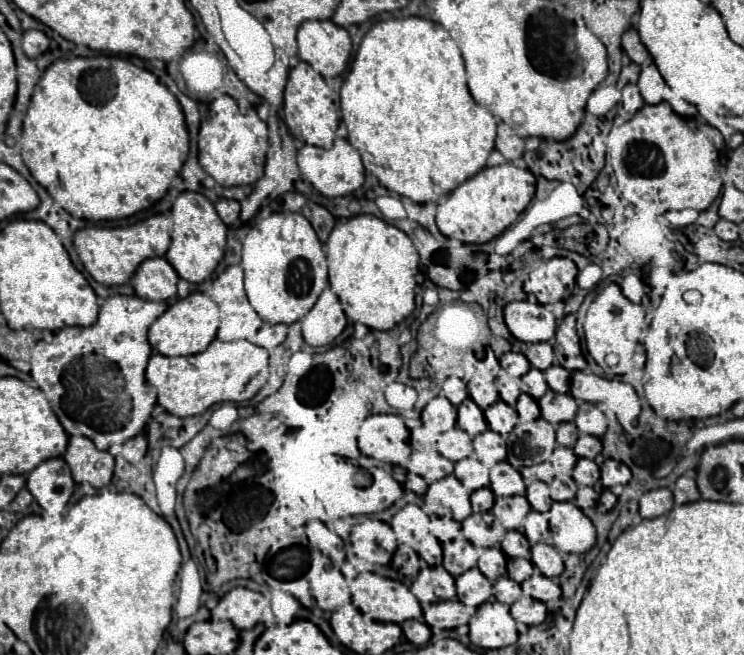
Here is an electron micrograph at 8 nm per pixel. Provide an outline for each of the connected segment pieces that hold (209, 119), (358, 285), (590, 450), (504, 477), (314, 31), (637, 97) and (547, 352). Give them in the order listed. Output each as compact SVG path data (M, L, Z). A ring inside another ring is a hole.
M220 96L208 104L208 110L200 122L198 160L204 172L210 174L220 186L254 184L264 174L266 150L268 128L254 108L242 112L236 100L230 96Z
M372 214L352 216L332 230L326 242L326 258L328 258L330 288L340 298L342 308L352 322L362 322L372 330L390 330L392 326L402 322L406 316L410 316L410 312L416 308L414 286L416 286L416 274L418 274L418 252L412 240L396 226Z
M582 434L578 438L578 442L574 444L574 454L582 456L582 458L594 458L602 452L602 444L598 438L592 438L592 436L586 436Z
M500 462L490 470L490 488L498 496L514 496L524 492L524 482L508 462Z
M308 20L298 28L298 56L322 76L340 74L352 54L350 34L332 20Z
M636 84L624 86L624 90L622 90L622 106L624 106L624 110L628 114L636 114L636 110L640 110L640 106L644 106L644 104L646 102L644 102L644 98L642 98Z
M538 342L538 344L536 344L536 364L532 364L532 366L544 370L544 368L548 368L552 362L554 362L552 346L546 344L546 342Z

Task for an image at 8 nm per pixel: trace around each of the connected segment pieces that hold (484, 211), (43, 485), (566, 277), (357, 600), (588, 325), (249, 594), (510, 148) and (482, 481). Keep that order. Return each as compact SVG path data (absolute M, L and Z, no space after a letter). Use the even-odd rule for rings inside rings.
M510 162L482 168L476 176L462 182L440 206L436 224L448 238L462 240L466 244L482 244L500 236L536 194L536 176L530 170L518 168Z
M50 458L36 466L26 486L48 514L62 514L74 492L74 480L62 458Z
M552 258L528 276L524 292L536 296L540 304L566 300L574 290L576 274L576 264L570 258Z
M372 572L360 574L350 582L352 604L368 618L378 622L406 622L418 618L422 608L418 608L416 596L402 582L376 576Z
M608 284L600 296L590 304L586 318L584 318L584 342L588 348L588 354L596 360L596 364L600 368L604 368L610 376L624 376L626 370L630 370L632 366L632 356L640 338L640 330L642 330L642 320L644 320L644 310L638 304L632 304L616 284ZM608 354L616 354L618 356L618 364L616 366L606 366L604 358Z
M232 588L212 610L212 620L230 620L236 628L254 628L254 620L262 620L266 600L248 588Z
M504 122L498 124L498 134L496 134L496 150L506 158L506 160L516 160L524 154L524 140Z
M464 458L460 462L454 464L454 476L470 490L482 488L488 484L488 472L482 466L482 462L474 460L474 458Z

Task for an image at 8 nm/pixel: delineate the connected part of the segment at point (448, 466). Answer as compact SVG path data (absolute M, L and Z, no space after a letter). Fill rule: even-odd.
M412 452L408 466L410 472L422 476L426 482L436 482L452 472L452 462L442 456L430 456L424 452Z

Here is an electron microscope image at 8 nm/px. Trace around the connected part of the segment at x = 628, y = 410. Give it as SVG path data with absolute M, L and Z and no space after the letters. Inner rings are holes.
M572 372L570 378L570 394L584 402L602 402L608 406L620 420L636 422L640 414L640 400L636 396L636 390L620 380L604 380L594 374L584 372Z

